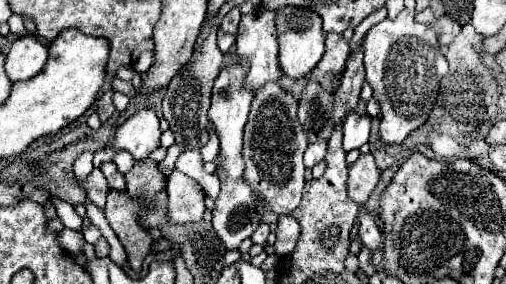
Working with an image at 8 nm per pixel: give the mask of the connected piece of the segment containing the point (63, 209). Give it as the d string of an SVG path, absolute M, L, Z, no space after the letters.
M53 199L53 203L57 207L57 217L63 221L66 228L75 231L82 229L83 219L77 214L73 205L69 205L65 201L57 201L57 199Z

